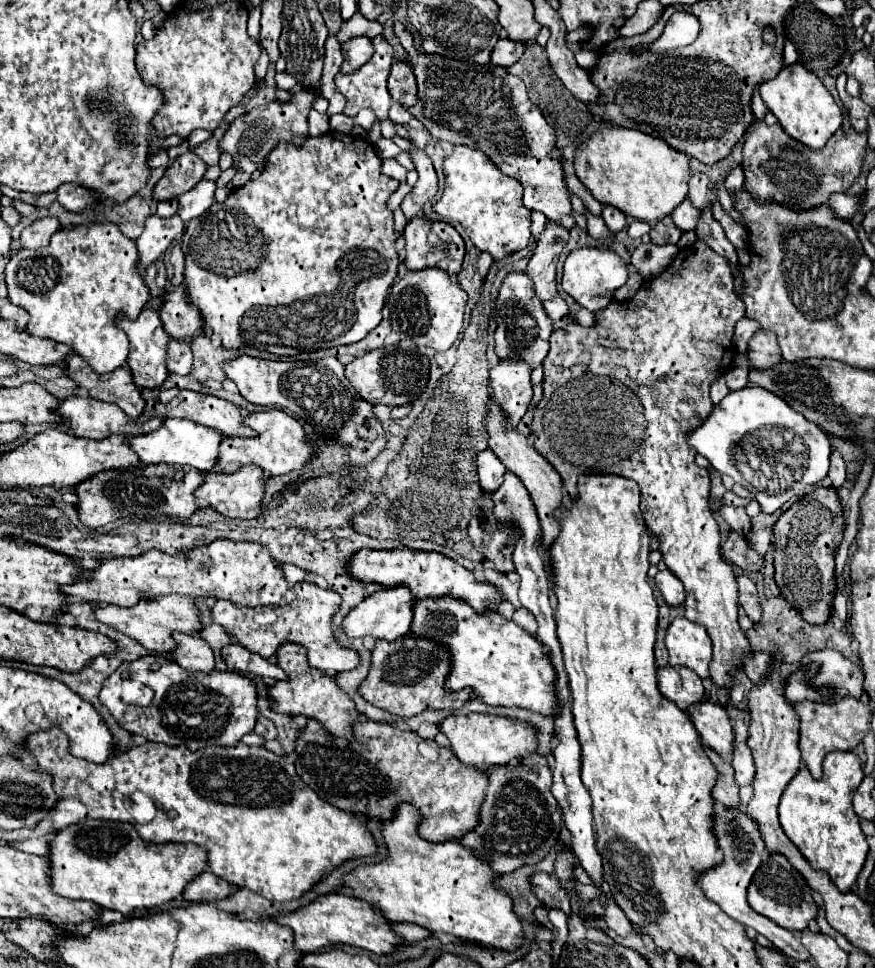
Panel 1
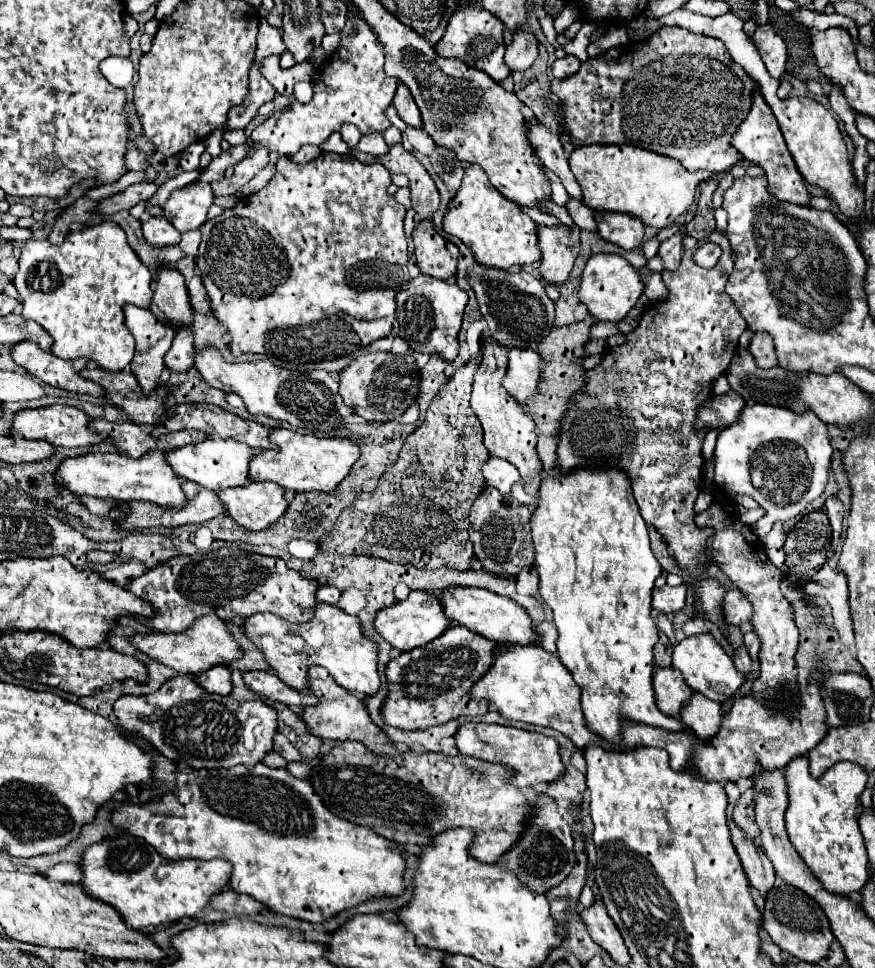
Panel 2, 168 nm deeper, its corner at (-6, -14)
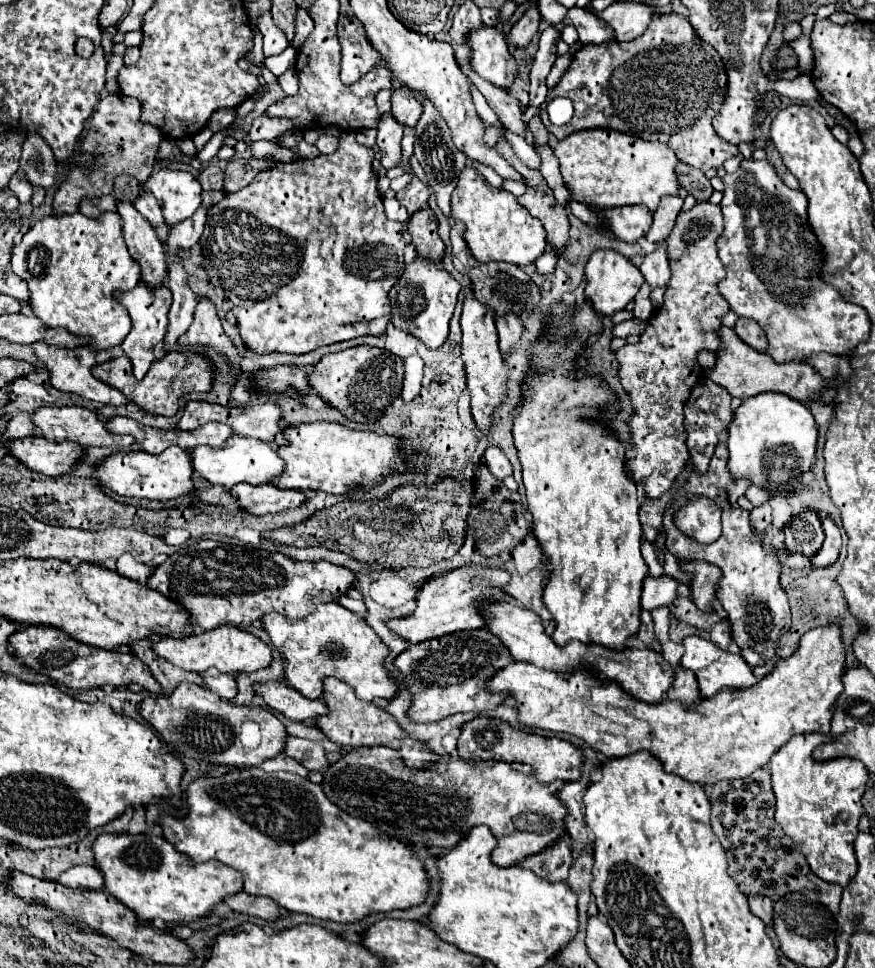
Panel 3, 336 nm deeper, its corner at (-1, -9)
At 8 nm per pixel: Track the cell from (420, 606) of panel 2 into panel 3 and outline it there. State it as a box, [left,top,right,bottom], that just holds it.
[386,566,510,644]

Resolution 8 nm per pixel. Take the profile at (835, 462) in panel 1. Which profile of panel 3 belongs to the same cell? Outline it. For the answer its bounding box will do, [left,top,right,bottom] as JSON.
[812,516,842,568]

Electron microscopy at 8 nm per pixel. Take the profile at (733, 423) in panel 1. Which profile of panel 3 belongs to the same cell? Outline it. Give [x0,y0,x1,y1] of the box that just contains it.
[728,392,818,496]

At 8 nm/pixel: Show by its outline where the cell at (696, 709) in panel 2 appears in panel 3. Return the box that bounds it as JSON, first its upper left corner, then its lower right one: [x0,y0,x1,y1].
[666,666,702,706]

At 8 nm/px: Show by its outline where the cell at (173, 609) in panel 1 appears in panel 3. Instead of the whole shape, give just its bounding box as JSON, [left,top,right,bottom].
[152,624,272,672]

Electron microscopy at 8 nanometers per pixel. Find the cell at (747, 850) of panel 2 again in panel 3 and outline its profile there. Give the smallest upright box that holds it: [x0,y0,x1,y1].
[748,894,772,926]

